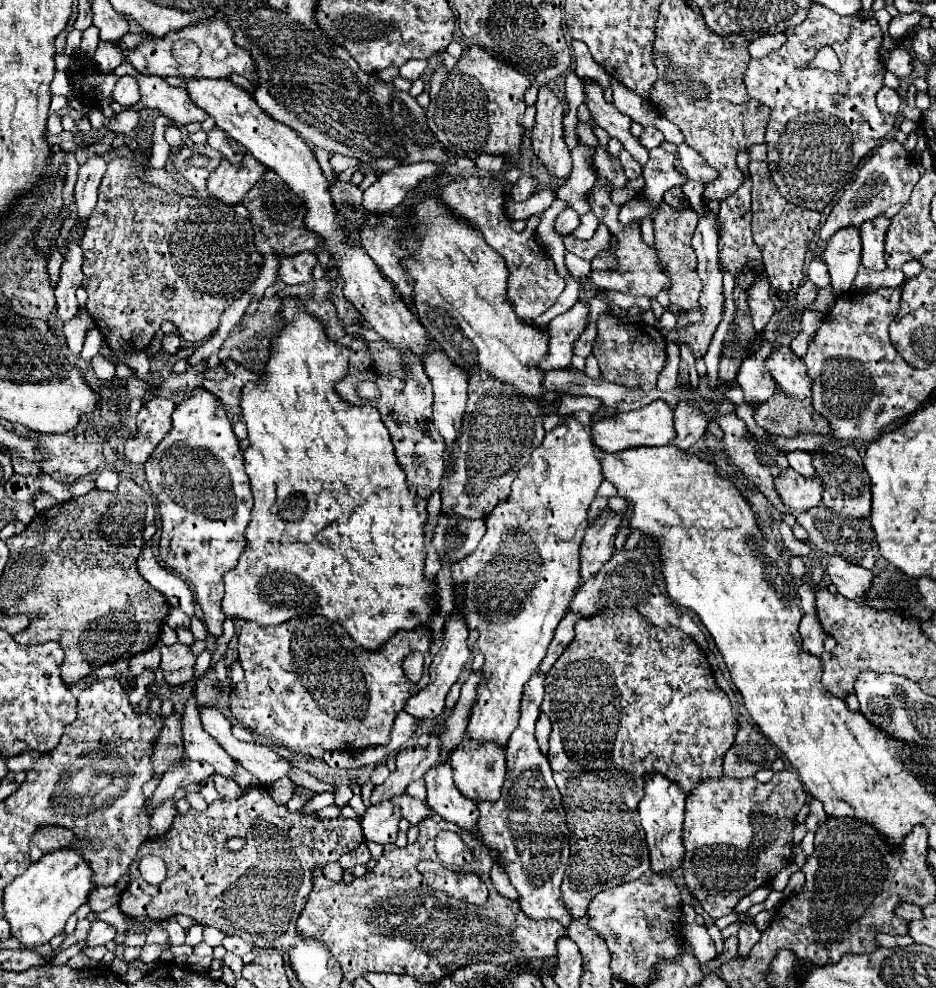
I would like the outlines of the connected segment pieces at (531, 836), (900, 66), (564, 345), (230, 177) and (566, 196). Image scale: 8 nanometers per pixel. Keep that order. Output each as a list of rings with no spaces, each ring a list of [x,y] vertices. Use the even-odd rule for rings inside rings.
[[[536,672],[524,688],[520,704],[520,724],[512,732],[506,762],[508,772],[502,786],[502,796],[496,804],[480,802],[480,820],[478,830],[486,844],[496,848],[502,856],[506,874],[510,876],[514,888],[520,894],[520,908],[534,920],[554,918],[562,926],[572,922],[572,916],[562,904],[560,884],[570,856],[568,850],[568,826],[564,818],[564,808],[560,802],[560,792],[554,784],[548,758],[540,752],[540,746],[534,738],[534,726],[540,714],[540,704],[544,698],[544,674]]]
[[[898,46],[894,50],[890,50],[890,56],[886,60],[886,68],[890,72],[894,72],[898,78],[906,78],[912,72],[912,56],[904,46]]]
[[[576,302],[568,312],[556,316],[552,322],[546,324],[546,332],[550,336],[548,354],[538,368],[542,370],[554,370],[554,368],[566,368],[570,366],[574,340],[582,334],[586,326],[588,306],[584,302]]]
[[[230,138],[230,146],[236,154],[244,154],[244,168],[238,168],[230,164],[226,158],[222,158],[220,166],[210,174],[208,178],[208,192],[218,196],[224,204],[240,204],[248,190],[260,180],[260,176],[268,170],[264,164],[258,164],[258,160],[250,158],[246,148],[242,144],[236,144],[236,140]]]
[[[576,146],[572,150],[572,162],[574,162],[574,170],[568,178],[568,182],[556,192],[556,196],[564,202],[568,202],[580,216],[590,212],[590,204],[586,202],[586,194],[590,192],[592,184],[594,184],[594,170],[592,166],[586,162],[588,156],[594,154],[594,148],[586,148],[586,146]]]

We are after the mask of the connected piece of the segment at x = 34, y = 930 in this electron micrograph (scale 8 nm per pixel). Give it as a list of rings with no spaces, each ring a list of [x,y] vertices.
[[[62,848],[58,852],[44,854],[44,858],[18,876],[6,888],[2,896],[4,918],[10,924],[10,936],[14,936],[24,948],[36,948],[46,944],[56,934],[64,932],[64,924],[88,898],[92,884],[92,870],[84,862],[78,848]]]

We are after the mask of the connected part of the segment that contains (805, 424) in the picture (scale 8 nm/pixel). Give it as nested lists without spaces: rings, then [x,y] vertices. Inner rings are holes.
[[[776,390],[770,400],[756,408],[756,424],[770,434],[794,436],[800,432],[830,434],[830,424],[824,416],[814,414],[812,400],[794,400],[784,392]]]

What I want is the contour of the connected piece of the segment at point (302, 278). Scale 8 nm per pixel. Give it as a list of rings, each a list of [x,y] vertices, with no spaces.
[[[298,252],[298,256],[282,256],[278,278],[284,284],[306,284],[312,280],[312,268],[316,264],[312,252]]]

